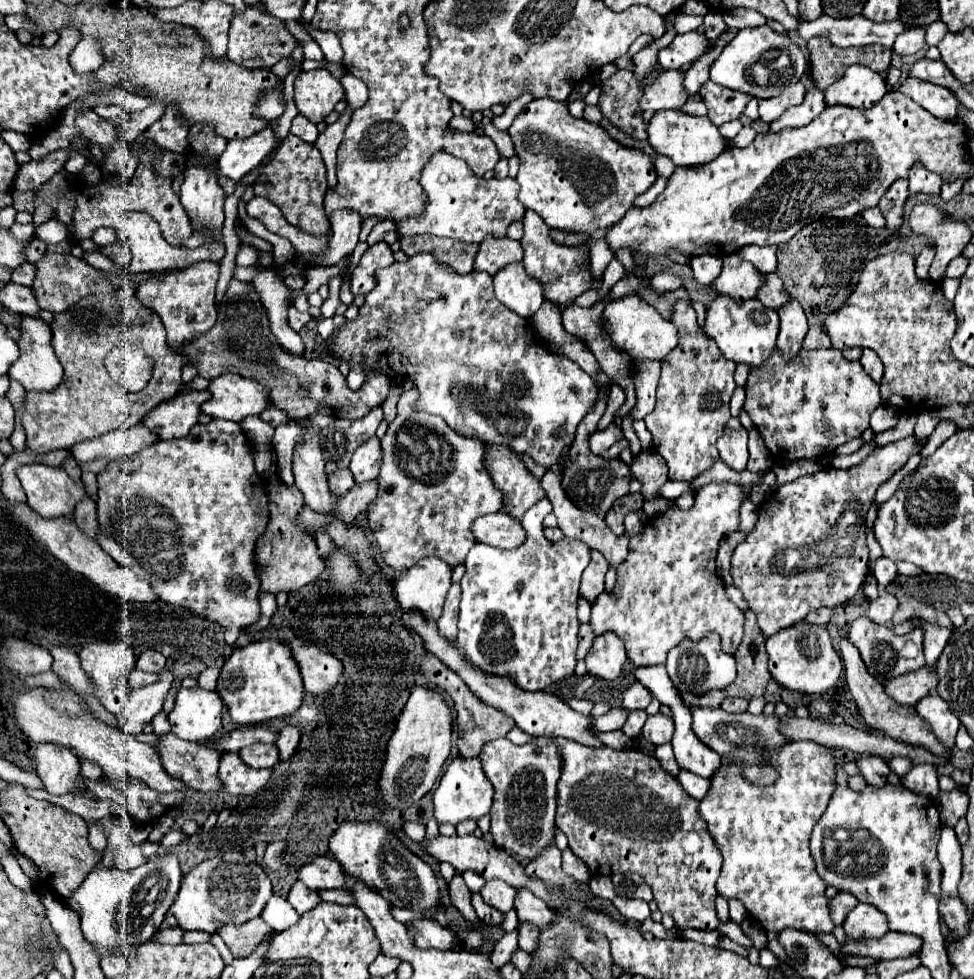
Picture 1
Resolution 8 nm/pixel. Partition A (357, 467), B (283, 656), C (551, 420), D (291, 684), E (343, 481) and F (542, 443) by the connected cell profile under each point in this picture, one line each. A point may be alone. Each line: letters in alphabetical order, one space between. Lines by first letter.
A
B D
C F
E

